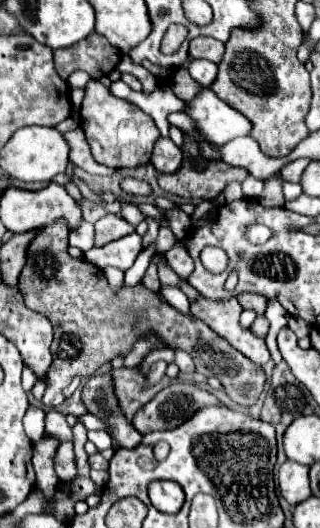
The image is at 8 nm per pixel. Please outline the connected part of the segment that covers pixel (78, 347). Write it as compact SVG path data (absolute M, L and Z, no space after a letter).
M63 221L39 229L27 247L27 263L19 275L19 289L25 305L45 315L55 329L51 345L53 363L47 371L47 391L41 399L43 405L61 405L65 401L63 389L73 377L91 377L115 357L125 357L135 341L145 335L157 335L165 347L183 349L193 355L195 369L205 377L217 377L237 405L253 405L259 399L265 387L263 367L245 359L245 355L215 335L201 319L181 315L181 311L163 303L159 295L149 291L143 283L133 287L123 285L119 293L113 291L105 273L87 259L71 259L67 245L69 229Z

